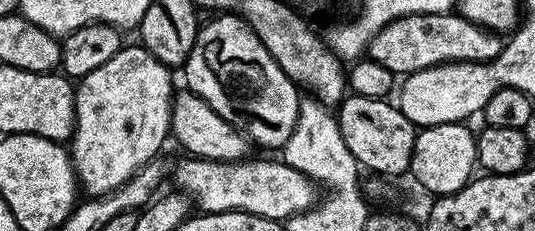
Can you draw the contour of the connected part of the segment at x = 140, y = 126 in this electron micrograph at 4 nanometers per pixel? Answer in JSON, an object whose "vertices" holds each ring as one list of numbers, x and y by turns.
{"vertices":[[126,44,123,45,120,52,116,52,116,56,112,56,112,60,108,60,108,64,100,64,100,68,88,72,88,76,77,79,74,92,74,133,72,135,72,141,68,146,68,153,74,163,74,173,77,177,79,187,87,195,110,194,113,190,118,190,136,171,147,166,149,162,153,162,155,158,159,157,161,150,158,149,165,144,166,138,168,142,168,139,171,137,170,103,176,93,176,87,174,87,173,80,170,79,170,74,172,74,171,67,164,65,160,60,156,60,156,56,152,56,152,52,148,52,140,44,134,44,134,46]]}

